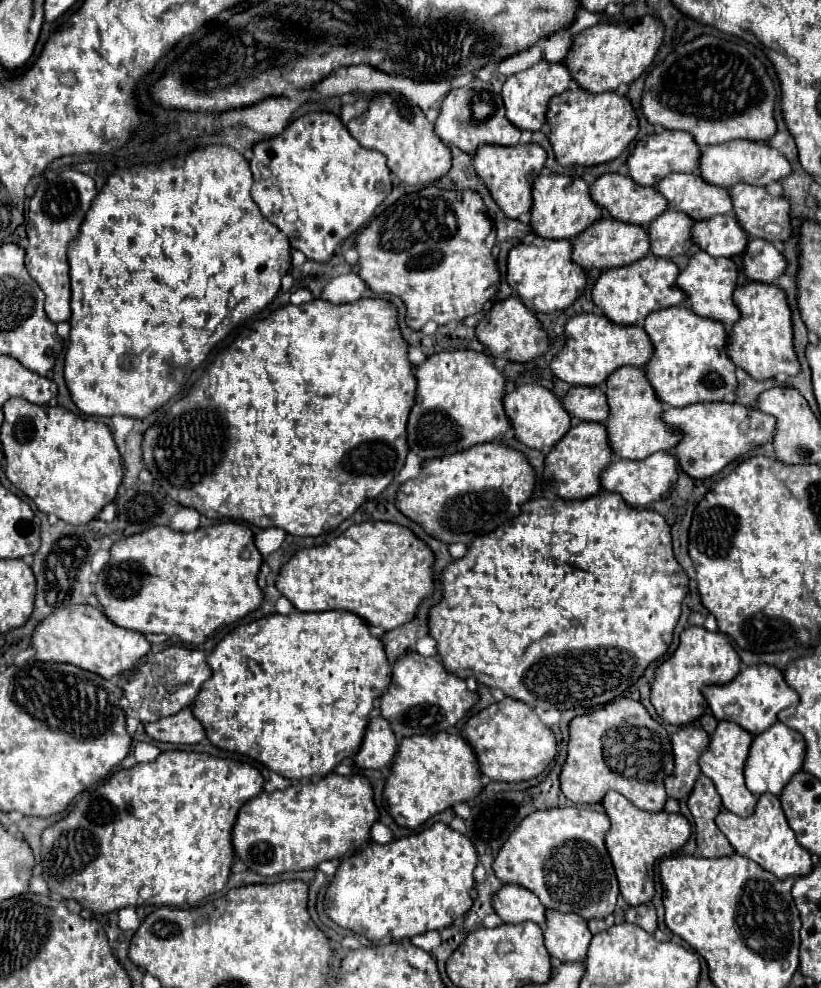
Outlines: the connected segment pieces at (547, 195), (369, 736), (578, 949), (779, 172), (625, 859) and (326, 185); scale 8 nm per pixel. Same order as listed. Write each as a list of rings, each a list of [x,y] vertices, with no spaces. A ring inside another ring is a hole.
[[[545,174],[533,182],[533,206],[531,206],[531,232],[541,238],[553,240],[573,240],[587,224],[593,224],[603,216],[595,204],[591,204],[591,196],[587,196],[589,184],[583,178],[569,178],[565,174]]]
[[[373,710],[369,714],[369,724],[365,728],[359,752],[353,756],[353,764],[357,768],[373,768],[385,772],[393,760],[393,754],[397,752],[397,744],[399,740],[393,736],[387,720],[379,716],[379,710]]]
[[[545,910],[543,938],[549,956],[559,962],[583,962],[583,956],[587,956],[587,944],[591,942],[591,932],[581,916]]]
[[[733,140],[727,144],[703,148],[699,158],[699,168],[697,168],[697,174],[705,182],[721,188],[729,188],[731,184],[739,184],[739,182],[745,182],[751,186],[767,186],[771,182],[777,182],[789,176],[789,172],[791,172],[791,166],[781,152],[773,150],[767,144],[757,144],[751,140]]]
[[[609,790],[601,800],[605,814],[609,816],[609,830],[605,834],[605,846],[611,856],[621,896],[629,906],[639,906],[651,902],[655,888],[653,888],[653,870],[655,862],[671,856],[679,850],[691,836],[691,824],[681,814],[667,814],[667,812],[645,812],[631,804],[625,796]]]
[[[309,112],[293,120],[281,134],[255,142],[249,166],[253,174],[251,198],[261,214],[289,238],[293,250],[301,250],[309,260],[317,262],[327,262],[335,248],[349,234],[357,232],[391,192],[391,174],[383,154],[363,148],[347,134],[345,124],[329,112]]]

